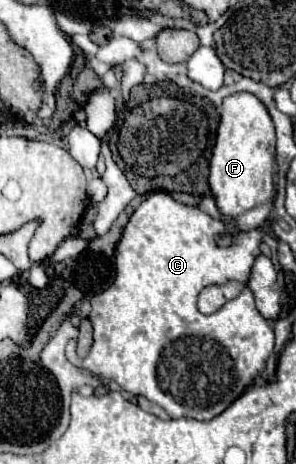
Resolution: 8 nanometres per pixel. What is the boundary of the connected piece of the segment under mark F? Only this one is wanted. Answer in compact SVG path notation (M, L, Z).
M246 92L224 98L208 184L220 214L230 218L234 232L258 230L268 222L276 196L276 178L276 134L266 106Z

